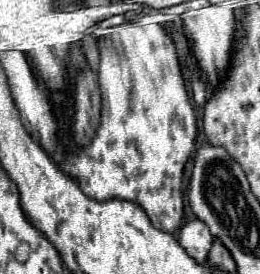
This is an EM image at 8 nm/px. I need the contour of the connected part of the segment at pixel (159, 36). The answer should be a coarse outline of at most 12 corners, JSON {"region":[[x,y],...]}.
{"region":[[96,38],[102,120],[62,170],[172,234],[196,114],[174,40]]}

